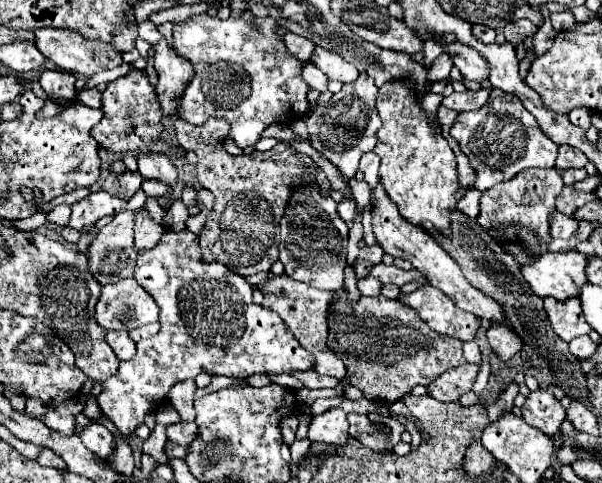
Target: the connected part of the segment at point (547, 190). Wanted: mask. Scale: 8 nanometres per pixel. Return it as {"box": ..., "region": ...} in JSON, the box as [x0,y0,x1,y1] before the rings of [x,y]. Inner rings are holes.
{"box":[477,169,563,245],"region":[[[533,169],[533,171],[519,171],[509,183],[499,183],[497,187],[491,187],[481,195],[481,213],[477,217],[477,223],[483,229],[497,229],[497,227],[509,227],[509,225],[521,225],[527,227],[531,233],[535,233],[537,243],[549,245],[549,219],[551,211],[555,211],[555,197],[563,189],[563,179],[555,169]]]}

